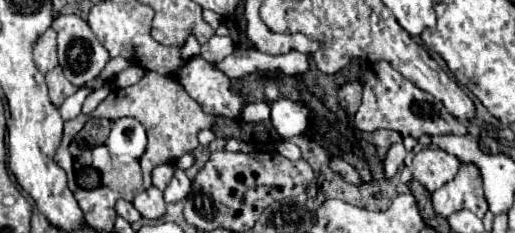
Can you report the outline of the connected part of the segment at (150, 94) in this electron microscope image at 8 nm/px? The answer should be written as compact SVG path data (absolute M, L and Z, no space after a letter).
M145 71L139 83L127 87L127 89L113 89L107 99L93 111L93 117L103 117L109 121L115 121L119 117L135 117L145 129L149 137L149 145L145 155L141 157L141 169L145 183L143 187L151 187L151 169L161 163L177 161L183 153L191 153L199 141L197 133L201 129L209 129L215 121L213 115L207 115L201 105L185 93L185 89L177 83L173 77L163 77L153 71Z

